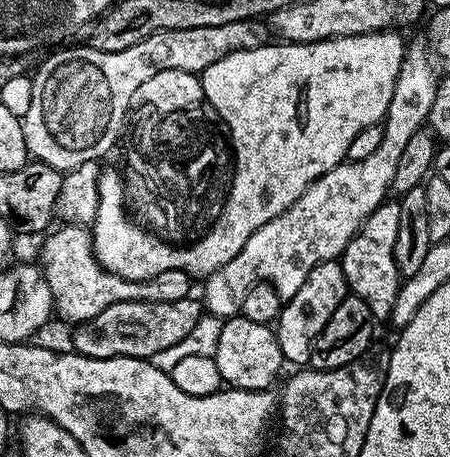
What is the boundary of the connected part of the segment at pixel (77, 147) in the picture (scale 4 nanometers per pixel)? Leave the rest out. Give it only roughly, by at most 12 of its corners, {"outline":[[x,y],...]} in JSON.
{"outline":[[260,20],[88,43],[32,74],[30,158],[62,171],[123,137],[158,71],[266,44]]}

